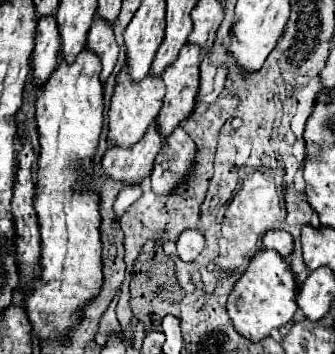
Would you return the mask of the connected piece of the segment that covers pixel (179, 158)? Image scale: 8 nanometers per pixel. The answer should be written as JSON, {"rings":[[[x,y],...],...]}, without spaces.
{"rings":[[[182,127],[174,129],[174,133],[164,139],[164,145],[154,159],[154,167],[150,173],[152,191],[164,197],[172,195],[176,183],[180,183],[186,171],[194,165],[194,155],[196,145],[188,137],[188,133]]]}

